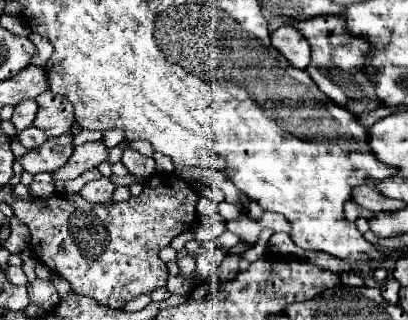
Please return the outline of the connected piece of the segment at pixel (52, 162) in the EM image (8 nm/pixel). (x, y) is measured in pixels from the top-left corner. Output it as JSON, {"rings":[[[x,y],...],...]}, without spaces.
{"rings":[[[65,133],[61,137],[47,139],[47,143],[43,143],[33,151],[27,151],[25,157],[21,159],[21,165],[31,175],[41,171],[51,173],[63,167],[69,161],[71,153],[73,153],[73,135]]]}

